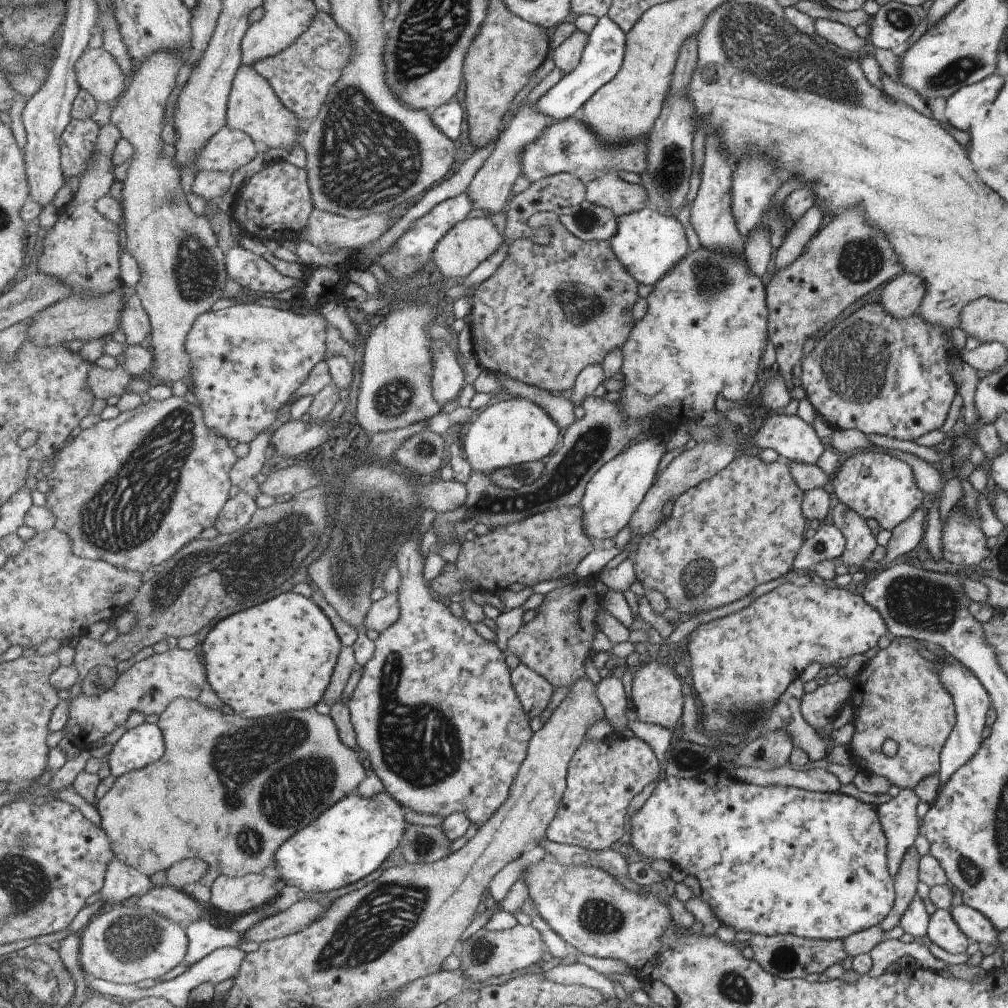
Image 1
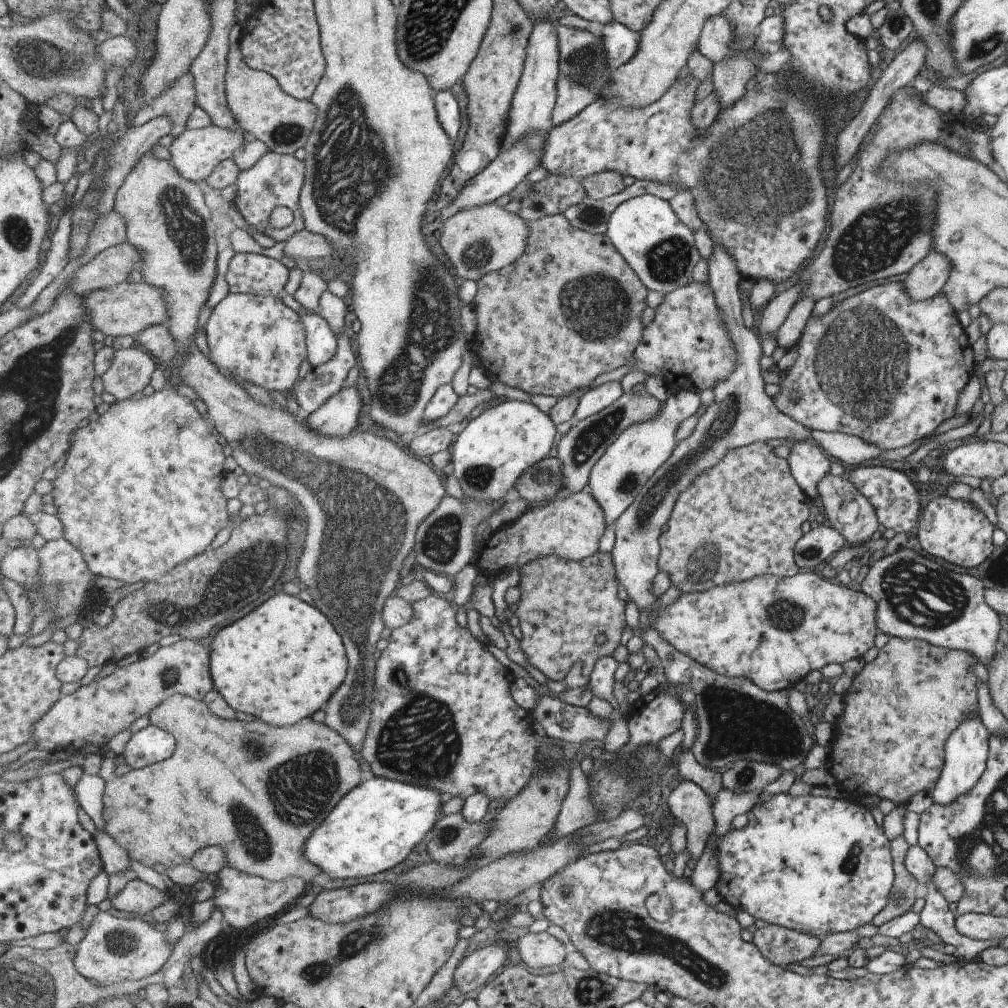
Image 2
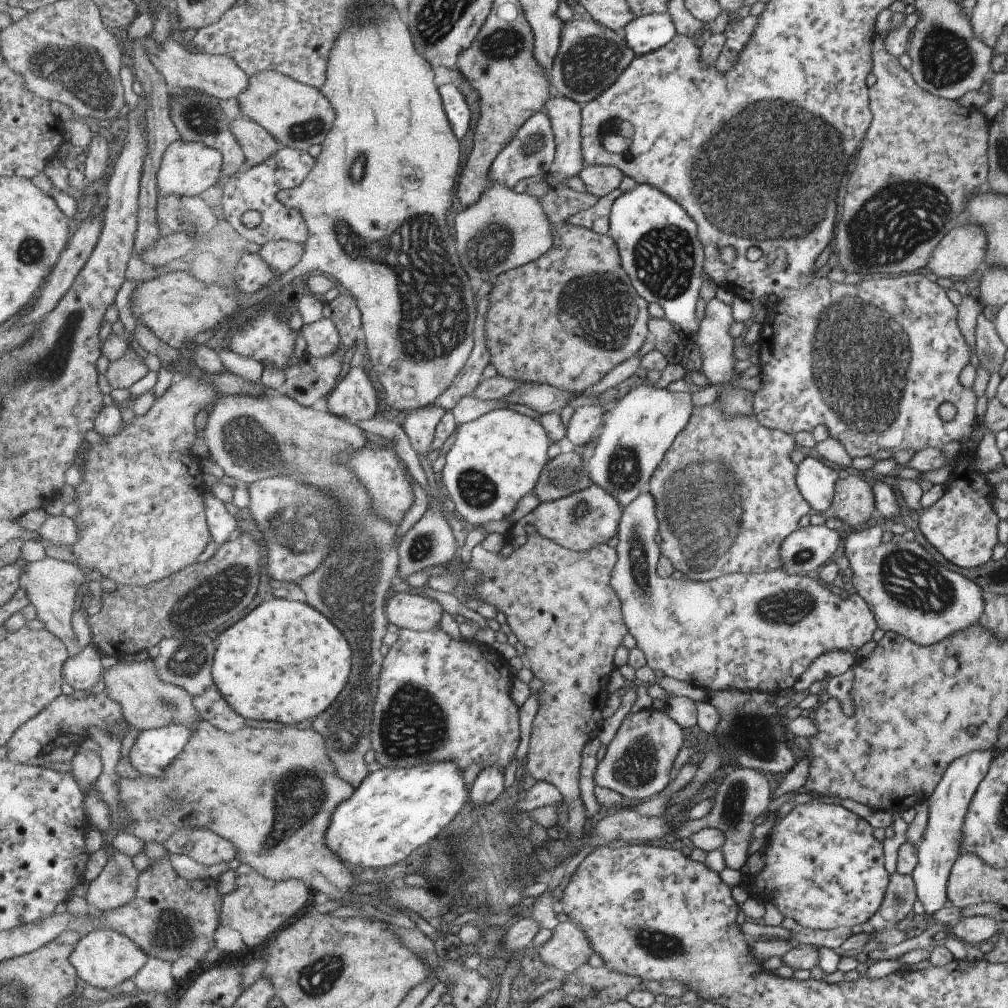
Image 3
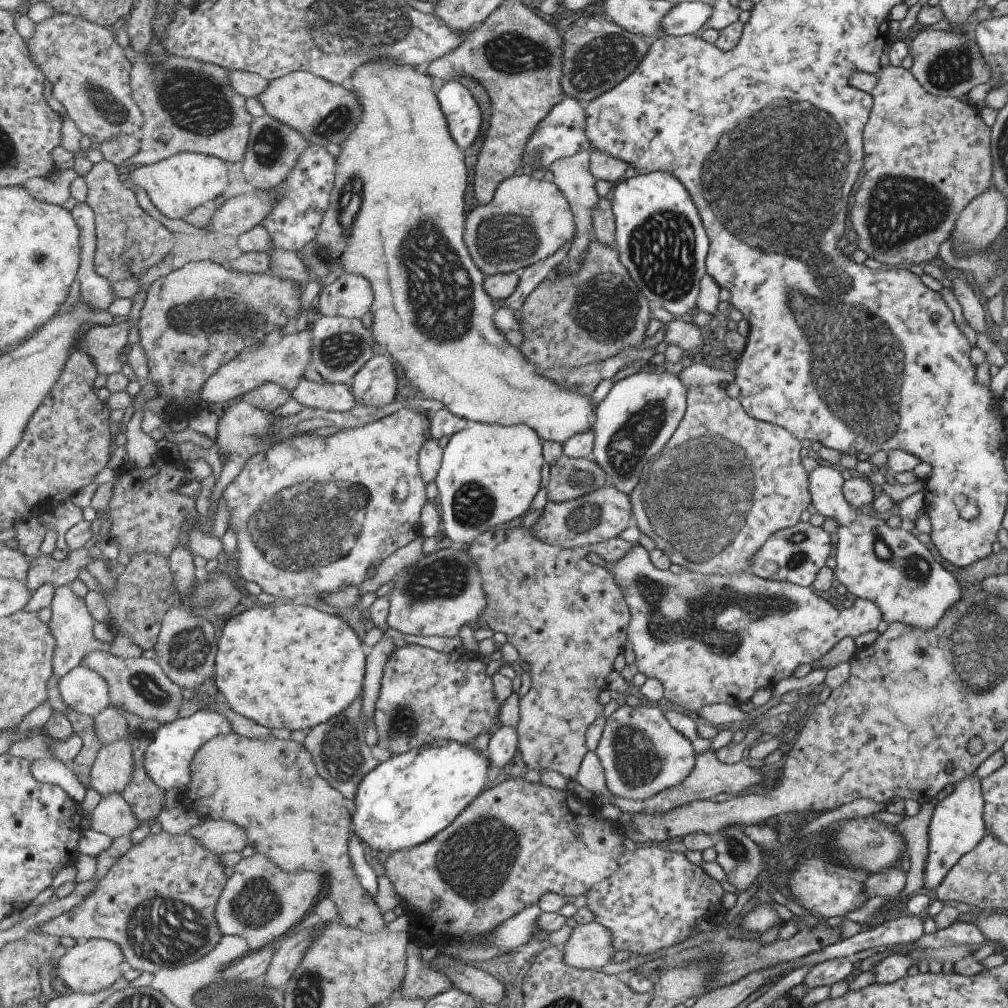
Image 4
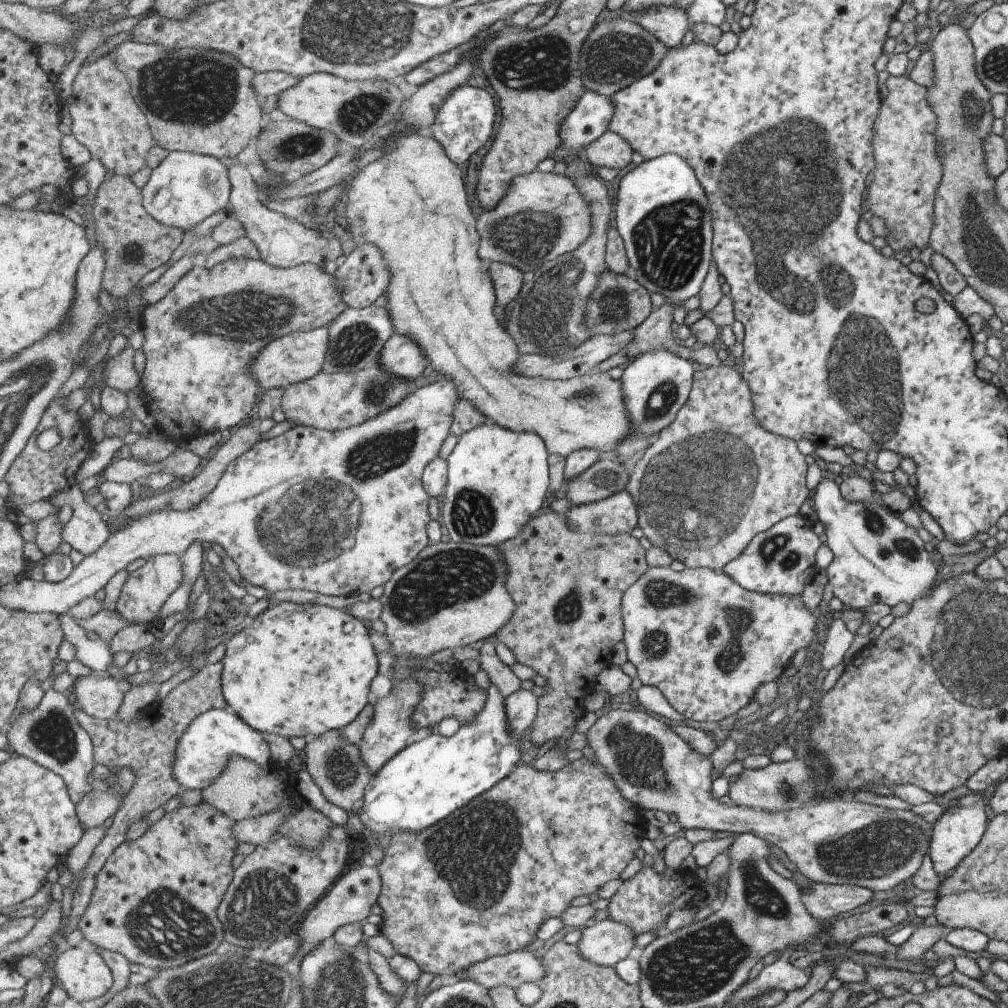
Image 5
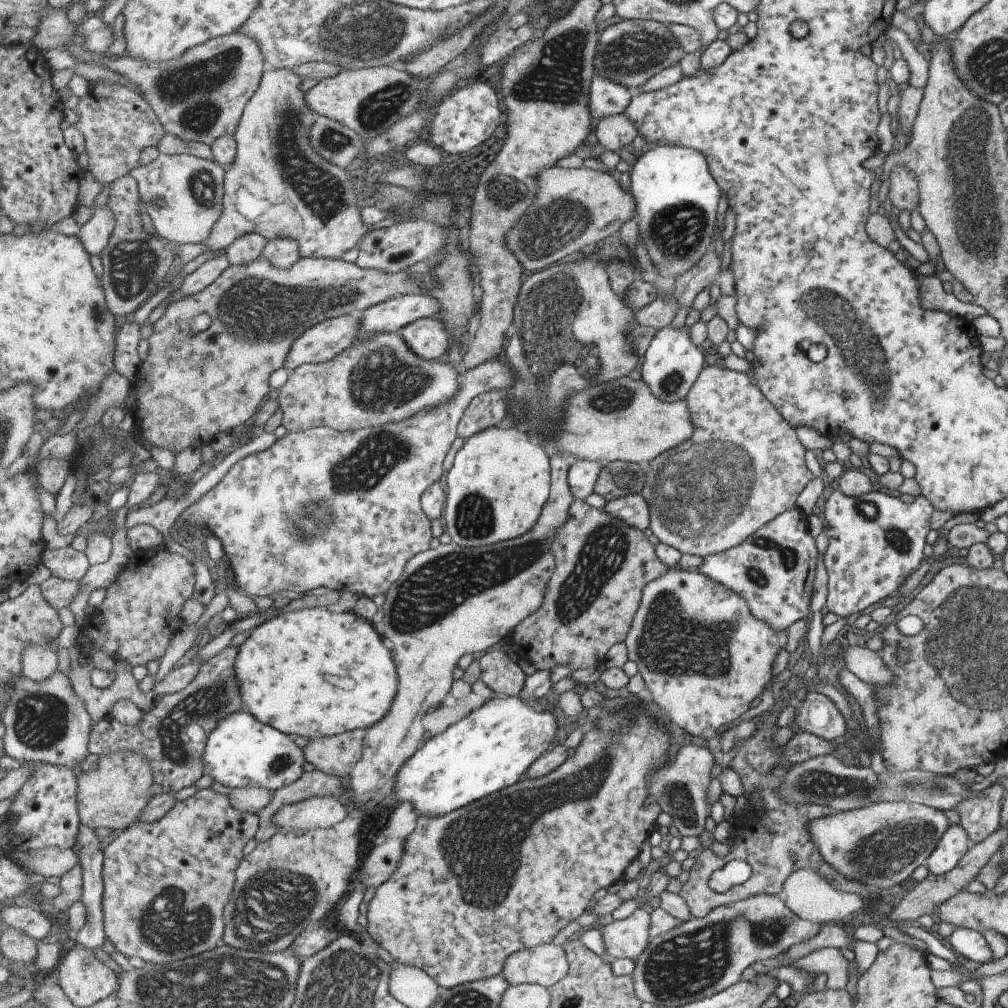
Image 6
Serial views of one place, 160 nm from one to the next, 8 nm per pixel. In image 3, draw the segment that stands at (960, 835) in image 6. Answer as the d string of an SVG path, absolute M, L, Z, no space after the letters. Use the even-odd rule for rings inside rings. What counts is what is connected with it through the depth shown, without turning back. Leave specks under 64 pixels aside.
M973 749L958 759L952 760L942 772L933 792L925 800L928 808L928 821L921 836L921 842L917 846L918 861L910 875L914 882L916 898L922 903L927 916L943 909L943 903L948 899L946 880L951 865L961 854L958 842L964 814L977 785L987 772L991 762L991 751L991 749Z

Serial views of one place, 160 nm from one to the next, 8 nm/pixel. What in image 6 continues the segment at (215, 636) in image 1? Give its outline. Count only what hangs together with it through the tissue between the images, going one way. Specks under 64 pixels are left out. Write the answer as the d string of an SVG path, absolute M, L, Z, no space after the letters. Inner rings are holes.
M313 607L303 608L299 610L289 611L277 615L274 618L266 620L259 625L246 638L246 641L240 645L235 661L236 679L239 682L240 693L242 694L244 710L249 711L257 720L263 724L272 726L285 734L292 736L301 736L309 740L322 739L325 737L339 736L349 731L356 731L357 729L368 729L374 724L377 724L385 715L388 714L395 696L397 696L397 688L399 688L400 677L396 667L396 661L391 658L389 650L383 646L383 642L379 638L379 634L373 630L369 622L365 619L359 620L355 618L353 612L342 612L341 610L331 610L329 607Z

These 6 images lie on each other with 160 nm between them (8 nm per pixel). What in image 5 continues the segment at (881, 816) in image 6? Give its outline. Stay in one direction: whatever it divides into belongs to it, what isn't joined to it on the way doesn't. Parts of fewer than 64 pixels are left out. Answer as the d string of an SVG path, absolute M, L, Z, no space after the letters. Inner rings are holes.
M635 706L631 710L611 709L605 714L601 715L596 722L586 732L586 742L589 748L593 750L594 758L596 762L602 767L602 770L608 775L608 777L616 785L620 795L629 801L631 805L636 805L640 809L654 810L661 809L663 812L669 814L675 814L679 824L683 829L690 828L703 828L703 830L722 831L724 834L731 834L734 832L738 833L751 833L757 838L760 838L767 845L775 845L787 858L793 863L793 866L797 869L800 875L806 878L807 881L812 883L823 883L826 885L844 885L854 884L859 885L875 892L876 895L890 895L896 894L897 890L902 887L901 882L912 878L912 874L919 868L922 856L927 853L931 824L922 820L919 816L916 816L910 810L899 810L899 809L886 809L883 807L875 807L873 805L867 805L865 803L855 802L851 796L845 796L845 798L839 798L839 794L829 795L825 802L819 802L819 804L809 804L802 807L797 807L789 811L766 811L756 810L749 807L738 807L735 804L727 806L723 803L719 803L717 799L709 796L709 788L711 784L711 761L709 757L697 754L689 745L665 722L657 720L655 716L651 716L640 707Z

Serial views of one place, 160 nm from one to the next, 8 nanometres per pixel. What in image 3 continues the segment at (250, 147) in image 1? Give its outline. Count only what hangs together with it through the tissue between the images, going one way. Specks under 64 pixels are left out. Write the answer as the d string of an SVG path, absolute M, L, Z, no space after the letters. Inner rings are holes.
M176 140L164 154L157 173L157 188L161 195L198 195L203 194L213 184L218 184L223 175L224 154L203 141Z

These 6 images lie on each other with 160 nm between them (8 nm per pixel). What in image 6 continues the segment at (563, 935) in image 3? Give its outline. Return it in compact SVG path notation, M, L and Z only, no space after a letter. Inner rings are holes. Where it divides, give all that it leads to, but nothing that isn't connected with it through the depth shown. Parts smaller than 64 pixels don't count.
M635 909L621 920L612 920L600 929L604 954L613 959L631 959L635 961L648 943L648 924L650 914Z

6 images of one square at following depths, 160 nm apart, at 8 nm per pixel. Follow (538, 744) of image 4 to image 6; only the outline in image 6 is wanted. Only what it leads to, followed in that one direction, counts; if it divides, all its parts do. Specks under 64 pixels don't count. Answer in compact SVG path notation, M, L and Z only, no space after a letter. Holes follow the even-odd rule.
M575 499L568 518L552 542L556 567L548 582L544 603L538 611L519 623L510 637L511 643L523 647L523 652L526 651L530 662L539 671L547 671L555 666L568 666L571 671L597 666L609 646L615 642L624 642L636 612L641 588L668 569L654 555L654 546L649 544L642 531L605 514L601 509L591 508L582 500Z

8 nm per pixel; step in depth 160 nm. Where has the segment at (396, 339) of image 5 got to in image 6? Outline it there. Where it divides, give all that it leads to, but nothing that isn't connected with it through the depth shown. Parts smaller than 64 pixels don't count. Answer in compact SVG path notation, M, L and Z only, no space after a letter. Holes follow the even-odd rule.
M437 317L416 319L400 332L409 348L426 361L439 360L447 352L451 337L444 322Z

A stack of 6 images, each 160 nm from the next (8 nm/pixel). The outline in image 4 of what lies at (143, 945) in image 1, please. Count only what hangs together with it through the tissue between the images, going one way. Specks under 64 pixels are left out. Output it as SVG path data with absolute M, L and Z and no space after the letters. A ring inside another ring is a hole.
M104 938L89 939L77 941L67 949L57 964L57 974L70 992L95 994L111 988L123 976L126 967L123 949L116 942Z

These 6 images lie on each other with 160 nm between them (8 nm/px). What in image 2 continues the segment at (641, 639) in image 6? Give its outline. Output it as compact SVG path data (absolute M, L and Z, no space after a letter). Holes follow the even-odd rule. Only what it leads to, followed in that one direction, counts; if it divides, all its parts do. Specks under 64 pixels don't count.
M712 242L712 251L706 263L708 264L708 286L713 291L716 298L716 305L720 310L722 323L730 339L734 342L736 348L737 360L734 369L720 383L712 388L714 402L705 409L705 413L697 419L697 423L691 434L683 441L677 443L671 451L669 458L657 468L655 472L647 479L647 482L640 488L634 502L621 514L611 529L614 532L614 546L610 552L612 565L615 569L614 574L619 581L620 594L624 600L633 603L637 611L639 608L645 610L646 615L651 612L651 605L659 598L659 594L653 592L653 578L658 572L656 558L659 552L658 536L662 534L663 524L666 524L671 514L673 505L678 499L678 494L689 488L689 485L702 473L716 466L716 464L725 456L725 453L731 449L738 449L755 441L784 440L805 441L810 439L810 430L801 426L797 421L789 418L786 414L779 412L775 408L772 398L765 394L763 389L764 382L761 379L761 369L759 369L759 357L761 356L761 347L759 340L743 327L741 320L739 294L737 285L740 280L736 262L733 255L726 251L725 247L716 245ZM804 571L790 577L779 578L771 575L753 577L743 583L733 583L730 585L721 585L717 588L711 587L705 591L695 593L680 593L677 602L657 614L654 621L650 621L650 627L653 627L660 636L660 639L666 640L675 650L686 654L691 660L707 667L711 672L722 677L743 677L750 680L757 688L764 691L780 691L793 688L799 680L817 675L825 665L837 663L842 665L844 662L859 659L866 650L873 646L873 637L879 632L876 628L876 604L863 591L852 590L842 584L833 584L829 580L820 576L819 573Z

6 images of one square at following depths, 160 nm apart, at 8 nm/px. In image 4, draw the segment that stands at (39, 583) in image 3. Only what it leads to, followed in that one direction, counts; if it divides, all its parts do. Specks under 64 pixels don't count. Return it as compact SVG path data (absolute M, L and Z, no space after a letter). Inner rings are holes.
M95 651L89 653L82 664L97 671L108 682L111 705L120 711L130 712L142 722L155 720L161 724L170 723L180 716L184 703L182 688L164 671L164 667L154 659L143 657L123 658L111 653Z

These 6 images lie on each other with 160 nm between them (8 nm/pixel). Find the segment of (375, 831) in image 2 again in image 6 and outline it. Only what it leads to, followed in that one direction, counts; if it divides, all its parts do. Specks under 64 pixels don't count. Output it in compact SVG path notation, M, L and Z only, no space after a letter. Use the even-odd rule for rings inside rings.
M496 697L473 711L467 718L450 726L445 732L427 739L426 743L398 770L393 780L397 803L409 803L419 816L442 817L499 792L527 777L532 764L549 750L555 734L557 720L549 711L537 712L519 697Z

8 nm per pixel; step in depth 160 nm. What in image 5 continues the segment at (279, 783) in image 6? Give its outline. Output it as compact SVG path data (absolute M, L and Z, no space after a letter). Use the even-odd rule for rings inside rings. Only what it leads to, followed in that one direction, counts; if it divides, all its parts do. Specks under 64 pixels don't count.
M229 708L211 709L200 714L181 735L176 746L172 773L183 789L202 790L224 771L228 760L237 755L257 761L260 765L278 764L273 760L271 749L260 731Z

